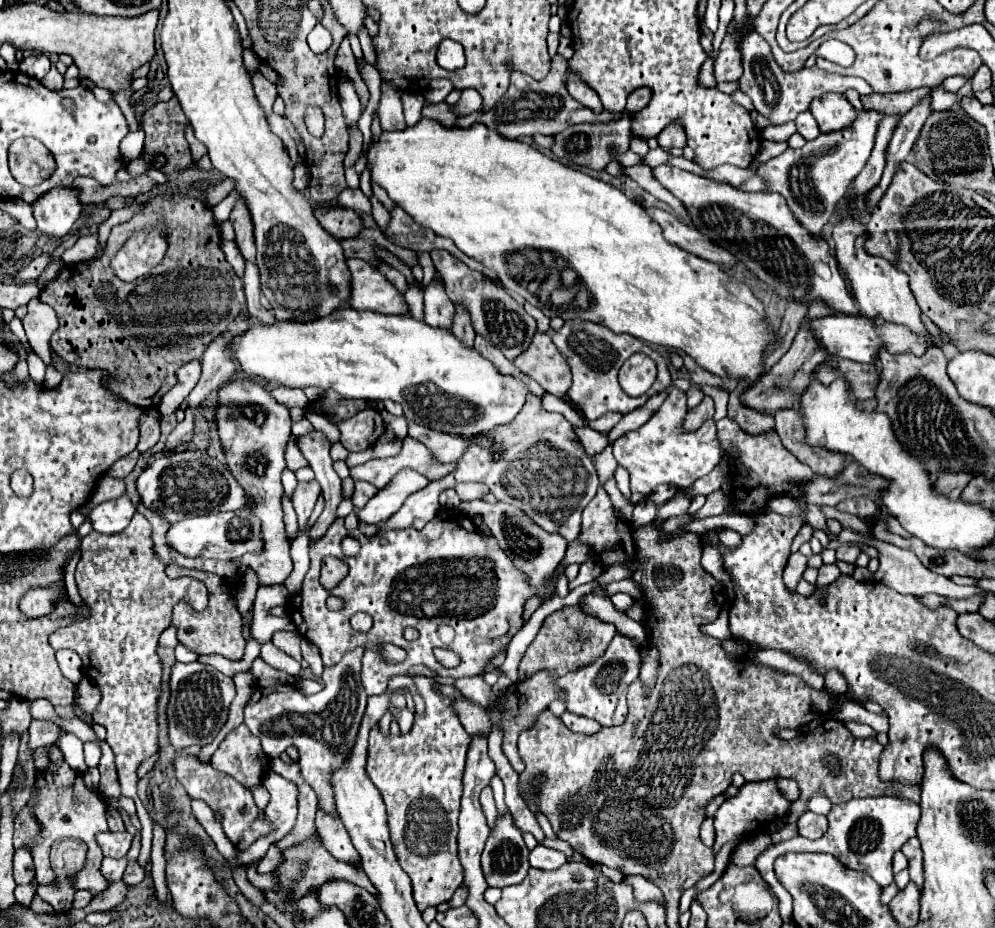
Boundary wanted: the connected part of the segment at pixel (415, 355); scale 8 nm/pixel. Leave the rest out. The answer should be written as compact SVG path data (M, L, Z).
M350 306L338 308L330 316L306 324L254 324L246 334L236 336L230 348L234 348L236 362L248 376L260 376L288 388L316 386L322 390L336 390L344 398L362 398L372 402L394 400L404 406L404 416L408 422L462 438L480 436L512 422L530 394L524 382L510 374L498 372L498 368L476 348L468 348L446 328L432 328L412 316L386 316L368 310L358 312Z

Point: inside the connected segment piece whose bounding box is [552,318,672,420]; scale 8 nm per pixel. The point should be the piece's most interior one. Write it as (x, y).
(595, 354)

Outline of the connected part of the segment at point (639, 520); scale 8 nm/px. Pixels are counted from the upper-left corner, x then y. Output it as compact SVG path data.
M644 500L634 506L634 516L632 516L634 526L650 526L654 520L656 520L656 506L654 504Z

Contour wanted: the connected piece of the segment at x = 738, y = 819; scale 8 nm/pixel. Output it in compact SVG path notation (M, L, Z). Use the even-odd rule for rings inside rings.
M774 780L768 782L748 782L740 788L738 796L728 798L714 816L714 828L716 828L716 844L714 852L720 850L722 844L732 842L736 838L750 838L752 832L760 832L760 826L768 826L770 822L782 818L790 808L790 802L780 794Z

